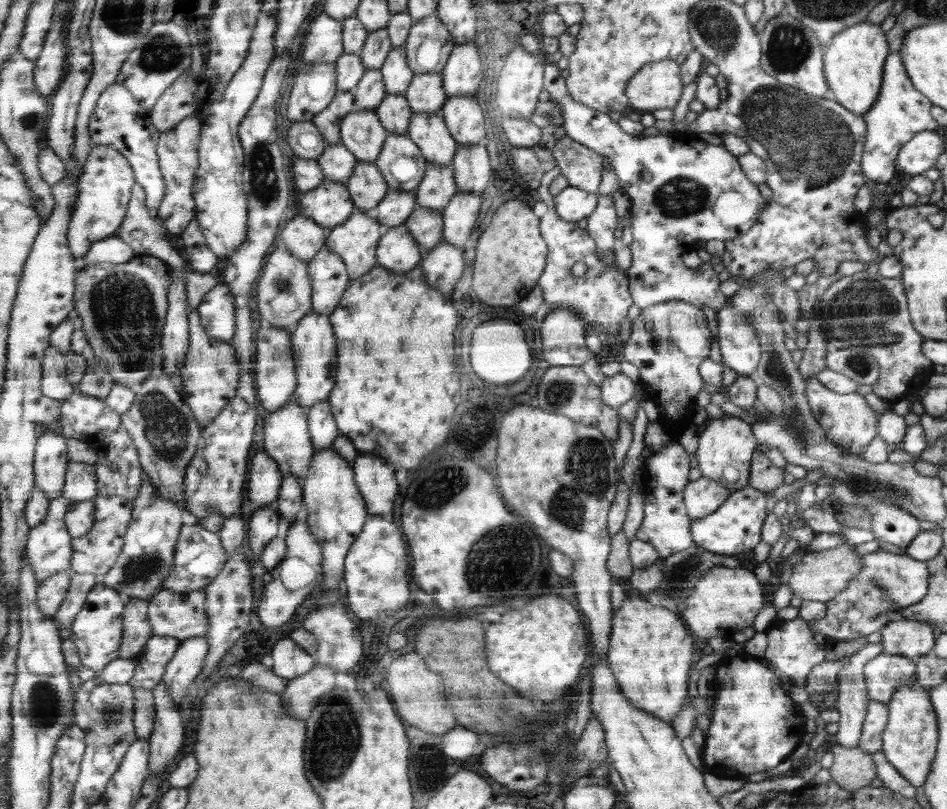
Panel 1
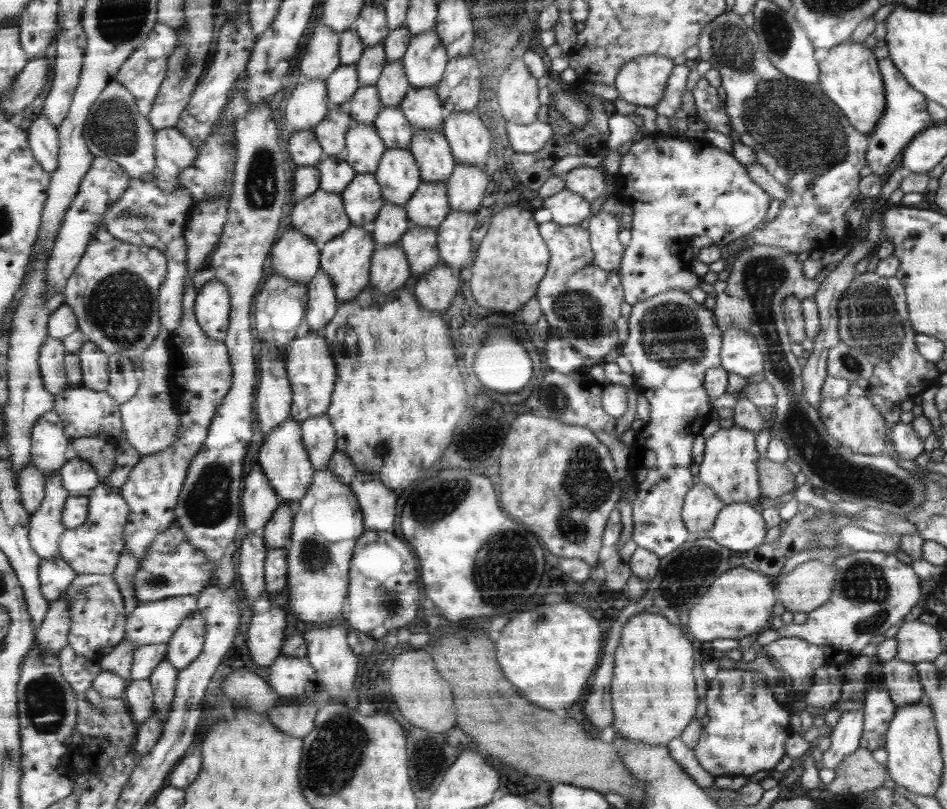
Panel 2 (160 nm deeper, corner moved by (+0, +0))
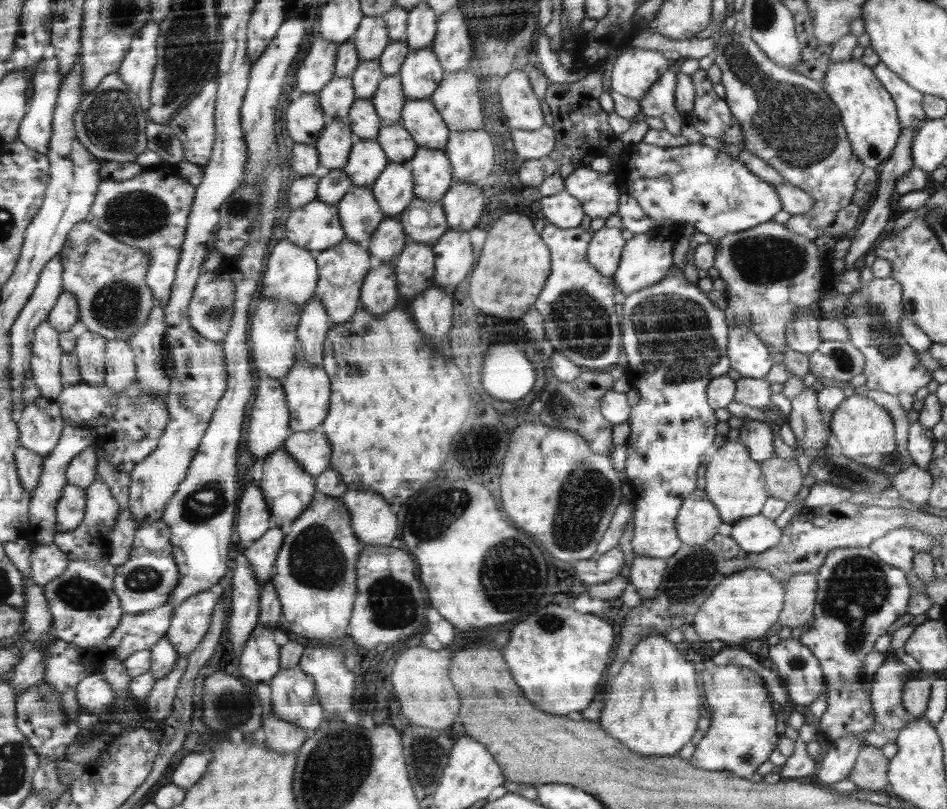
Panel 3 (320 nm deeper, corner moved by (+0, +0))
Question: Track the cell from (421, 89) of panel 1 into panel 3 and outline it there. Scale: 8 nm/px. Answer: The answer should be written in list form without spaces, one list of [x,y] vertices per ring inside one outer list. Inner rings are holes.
[[[410,98],[403,106],[401,124],[411,133],[418,146],[445,150],[451,134],[442,115],[428,98]]]

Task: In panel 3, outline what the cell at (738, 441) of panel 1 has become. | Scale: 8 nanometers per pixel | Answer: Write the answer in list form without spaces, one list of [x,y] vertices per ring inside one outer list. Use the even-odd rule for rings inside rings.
[[[727,438],[710,456],[706,464],[704,490],[707,491],[707,497],[718,507],[719,514],[726,524],[735,524],[741,518],[756,516],[762,512],[770,494],[766,489],[766,478],[763,472],[760,472],[760,466],[761,464],[756,464],[755,459],[751,458],[750,450],[740,440]]]

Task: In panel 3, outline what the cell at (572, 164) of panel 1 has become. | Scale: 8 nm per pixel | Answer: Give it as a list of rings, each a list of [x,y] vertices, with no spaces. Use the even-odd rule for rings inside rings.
[[[590,167],[578,168],[564,180],[564,189],[583,204],[590,218],[610,218],[618,212],[620,190],[614,173],[600,174]]]

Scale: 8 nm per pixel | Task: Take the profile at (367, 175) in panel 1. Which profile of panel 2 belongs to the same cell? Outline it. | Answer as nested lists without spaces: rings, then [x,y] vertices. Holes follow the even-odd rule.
[[[368,173],[356,174],[341,196],[346,215],[354,226],[373,224],[385,204],[383,188],[375,175]]]

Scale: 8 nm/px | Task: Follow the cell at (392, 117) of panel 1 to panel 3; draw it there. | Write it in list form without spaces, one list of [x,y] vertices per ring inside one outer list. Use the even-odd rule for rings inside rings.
[[[382,122],[376,140],[386,151],[391,162],[409,162],[418,149],[418,144],[411,133],[399,122]]]

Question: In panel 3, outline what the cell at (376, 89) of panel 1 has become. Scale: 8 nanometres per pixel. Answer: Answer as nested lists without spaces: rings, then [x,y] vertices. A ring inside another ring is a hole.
[[[356,96],[355,104],[351,106],[345,121],[351,126],[355,139],[376,139],[382,127],[382,119],[371,98]]]

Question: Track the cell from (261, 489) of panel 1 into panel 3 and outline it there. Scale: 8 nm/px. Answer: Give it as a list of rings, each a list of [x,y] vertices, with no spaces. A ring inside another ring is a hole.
[[[254,481],[245,488],[240,499],[239,520],[236,521],[236,532],[239,544],[248,548],[258,540],[270,527],[272,511],[260,487]]]

